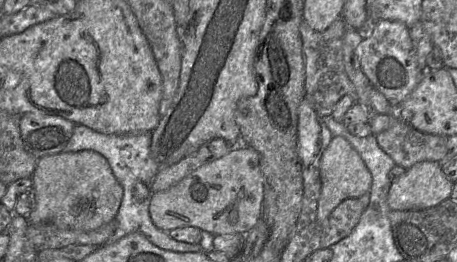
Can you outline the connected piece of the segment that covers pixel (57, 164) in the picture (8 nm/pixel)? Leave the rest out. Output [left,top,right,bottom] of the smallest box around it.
[27,150,123,230]

